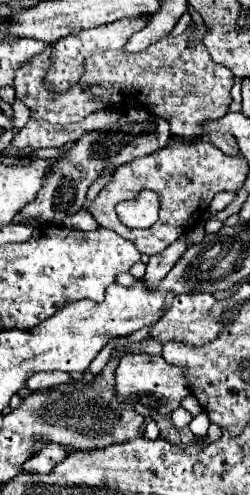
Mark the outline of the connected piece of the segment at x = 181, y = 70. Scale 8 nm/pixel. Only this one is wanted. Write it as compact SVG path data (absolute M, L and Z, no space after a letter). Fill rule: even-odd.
M192 23L182 35L168 35L140 53L128 53L124 49L96 51L84 61L84 77L80 77L80 81L66 93L54 93L44 87L48 63L52 57L52 45L48 45L42 53L34 55L26 65L16 69L16 98L32 111L32 119L44 119L48 123L76 123L86 115L108 107L116 111L144 107L166 119L172 125L174 135L180 139L206 135L208 131L202 129L202 123L220 119L228 113L232 103L230 89L234 85L234 75L228 71L228 67L212 63L212 57L208 55L202 39L192 37L194 29L196 25Z

